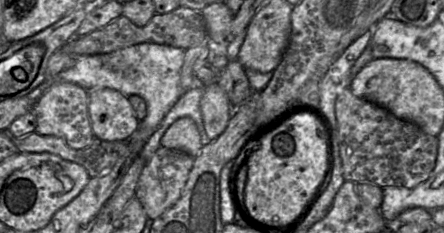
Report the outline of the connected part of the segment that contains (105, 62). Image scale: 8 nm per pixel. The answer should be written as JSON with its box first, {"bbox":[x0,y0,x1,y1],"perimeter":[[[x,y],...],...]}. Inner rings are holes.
{"bbox":[27,43,185,142],"perimeter":[[[141,43],[103,54],[74,56],[73,67],[63,70],[54,77],[48,77],[27,97],[34,105],[48,88],[59,82],[73,83],[88,92],[97,88],[111,88],[126,96],[138,95],[147,104],[147,114],[140,121],[137,137],[146,142],[183,94],[180,72],[184,56],[185,50],[181,48],[155,43]]]}

